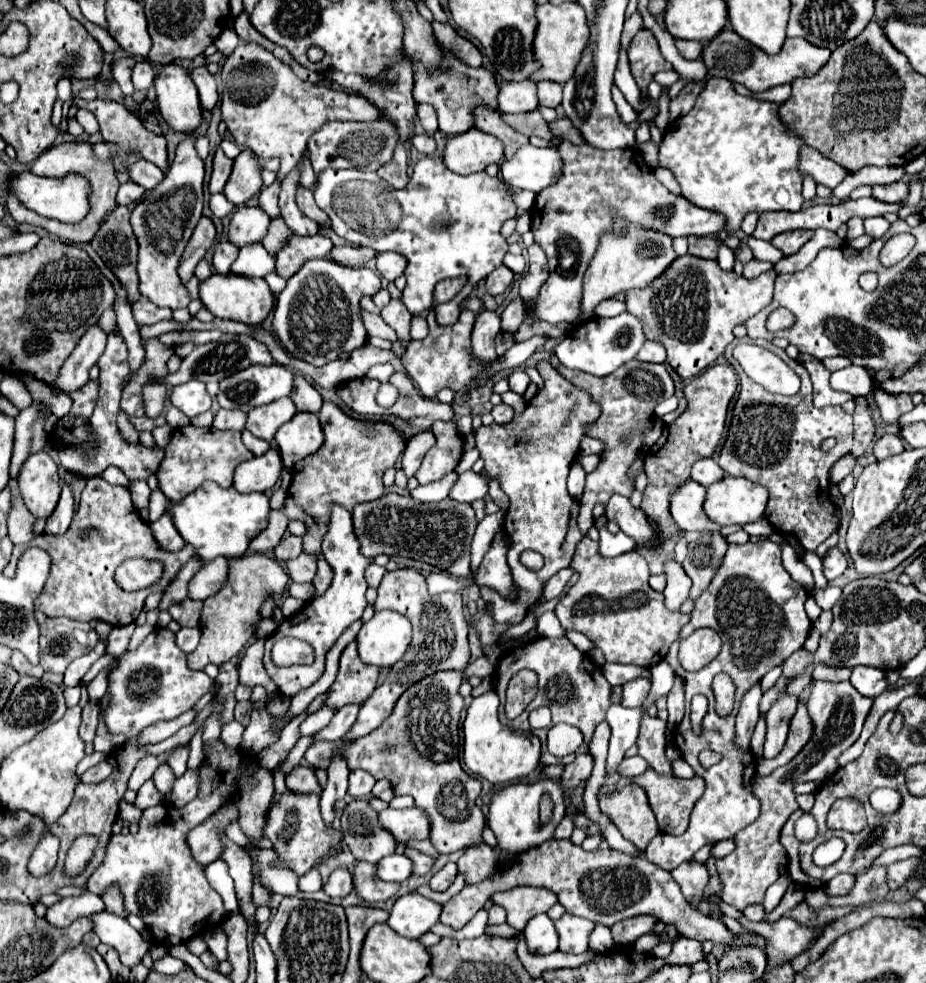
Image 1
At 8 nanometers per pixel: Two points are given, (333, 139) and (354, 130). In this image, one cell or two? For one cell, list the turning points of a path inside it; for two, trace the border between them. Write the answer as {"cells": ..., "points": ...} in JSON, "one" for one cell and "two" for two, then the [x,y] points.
{"cells":"one","points":[[343,131]]}

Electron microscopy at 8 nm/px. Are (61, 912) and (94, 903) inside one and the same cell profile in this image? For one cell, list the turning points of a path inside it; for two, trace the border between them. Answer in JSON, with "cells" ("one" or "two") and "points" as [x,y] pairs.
{"cells":"one","points":[[77,907]]}

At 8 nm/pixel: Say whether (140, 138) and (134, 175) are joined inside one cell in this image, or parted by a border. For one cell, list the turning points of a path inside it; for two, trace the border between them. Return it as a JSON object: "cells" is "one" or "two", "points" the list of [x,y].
{"cells":"two","points":[[141,158],[144,159],[144,161],[149,161],[150,163],[153,163],[154,165],[156,165],[156,167],[159,167],[163,172],[165,172]]}

